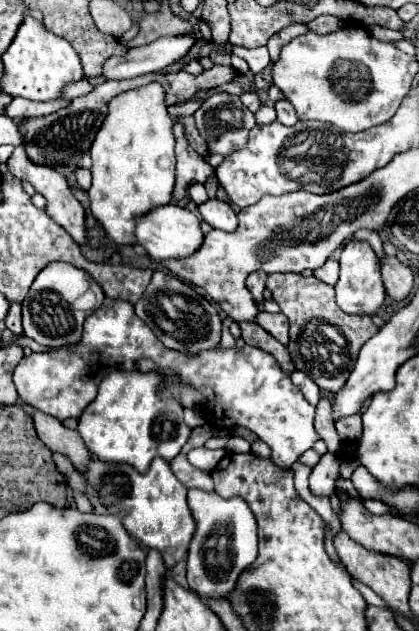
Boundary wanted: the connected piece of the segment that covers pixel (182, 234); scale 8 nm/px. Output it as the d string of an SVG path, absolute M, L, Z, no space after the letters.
M178 204L156 206L150 212L146 212L144 216L138 216L134 236L136 236L136 242L144 246L152 258L158 258L158 260L184 258L196 252L196 248L200 248L200 240L204 238L200 230L200 220L188 208L182 208Z

